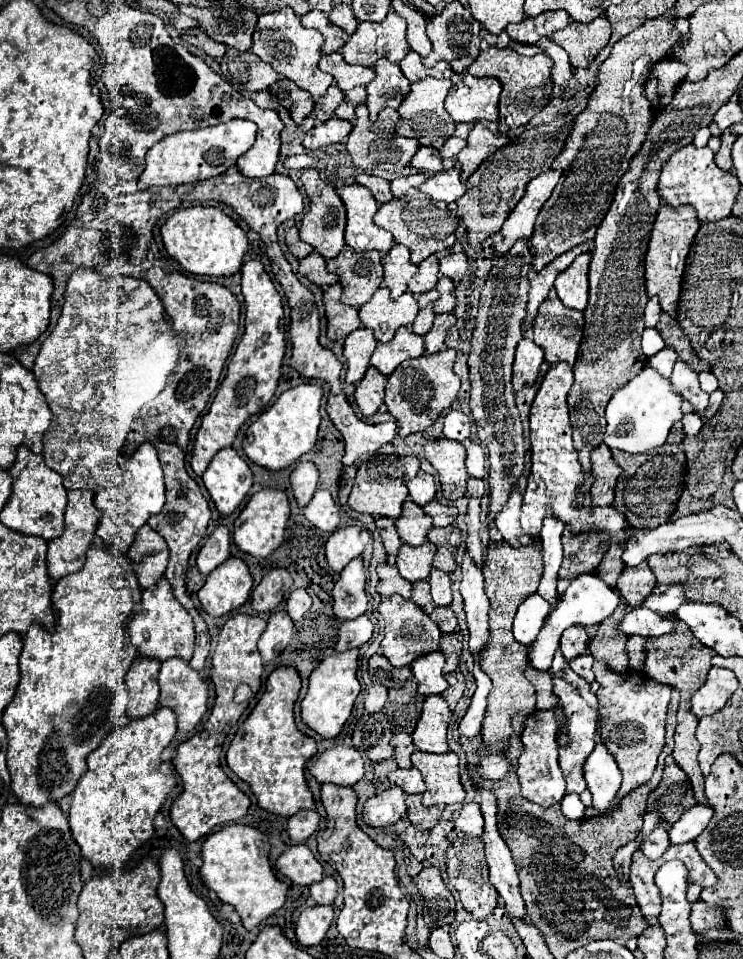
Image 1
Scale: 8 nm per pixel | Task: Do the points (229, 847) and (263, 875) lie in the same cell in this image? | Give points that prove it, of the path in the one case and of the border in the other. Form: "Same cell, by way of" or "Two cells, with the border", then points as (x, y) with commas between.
Same cell, by way of (248, 857)

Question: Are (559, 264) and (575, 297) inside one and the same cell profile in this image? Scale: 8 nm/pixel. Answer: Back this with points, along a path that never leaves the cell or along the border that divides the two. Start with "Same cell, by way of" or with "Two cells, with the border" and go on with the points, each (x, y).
Two cells, with the border (554, 288), (557, 276), (563, 270), (566, 270), (577, 256), (592, 253)

